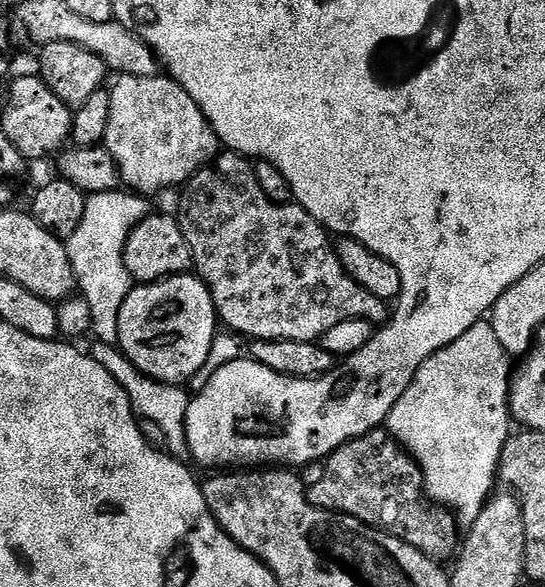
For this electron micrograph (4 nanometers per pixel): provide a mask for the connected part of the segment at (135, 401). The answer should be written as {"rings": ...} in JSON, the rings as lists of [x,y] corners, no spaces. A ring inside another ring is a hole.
{"rings":[[[96,342],[93,347],[90,350],[93,360],[102,364],[102,368],[106,368],[106,372],[110,372],[110,376],[114,376],[114,380],[118,380],[122,392],[126,392],[128,403],[132,405],[133,415],[146,420],[154,420],[154,424],[158,424],[158,428],[162,428],[162,436],[166,436],[167,453],[174,458],[187,459],[189,452],[186,440],[186,412],[190,401],[187,389],[180,384],[155,382],[153,378],[141,374],[140,369],[128,358],[125,358],[124,351],[116,346],[107,346],[104,342]]]}

